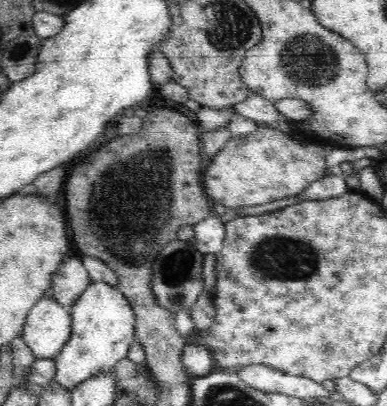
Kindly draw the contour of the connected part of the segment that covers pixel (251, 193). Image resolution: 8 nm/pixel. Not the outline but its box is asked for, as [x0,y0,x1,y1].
[203,127,327,209]

